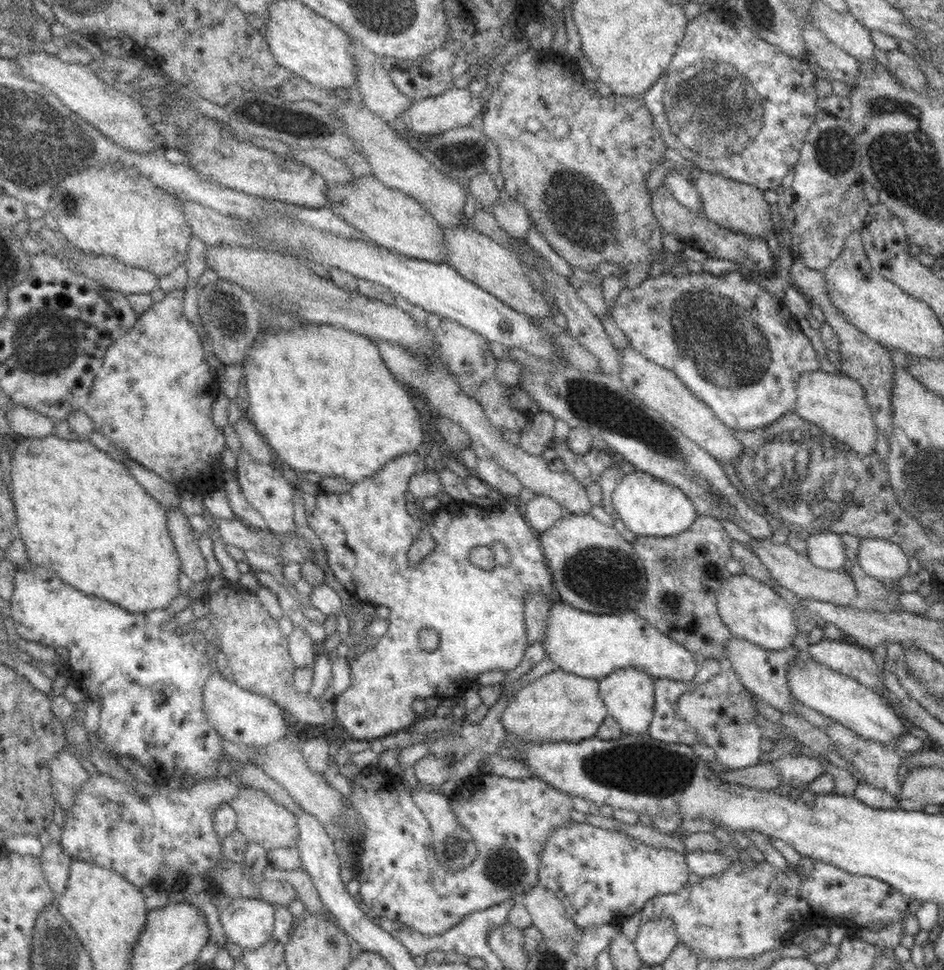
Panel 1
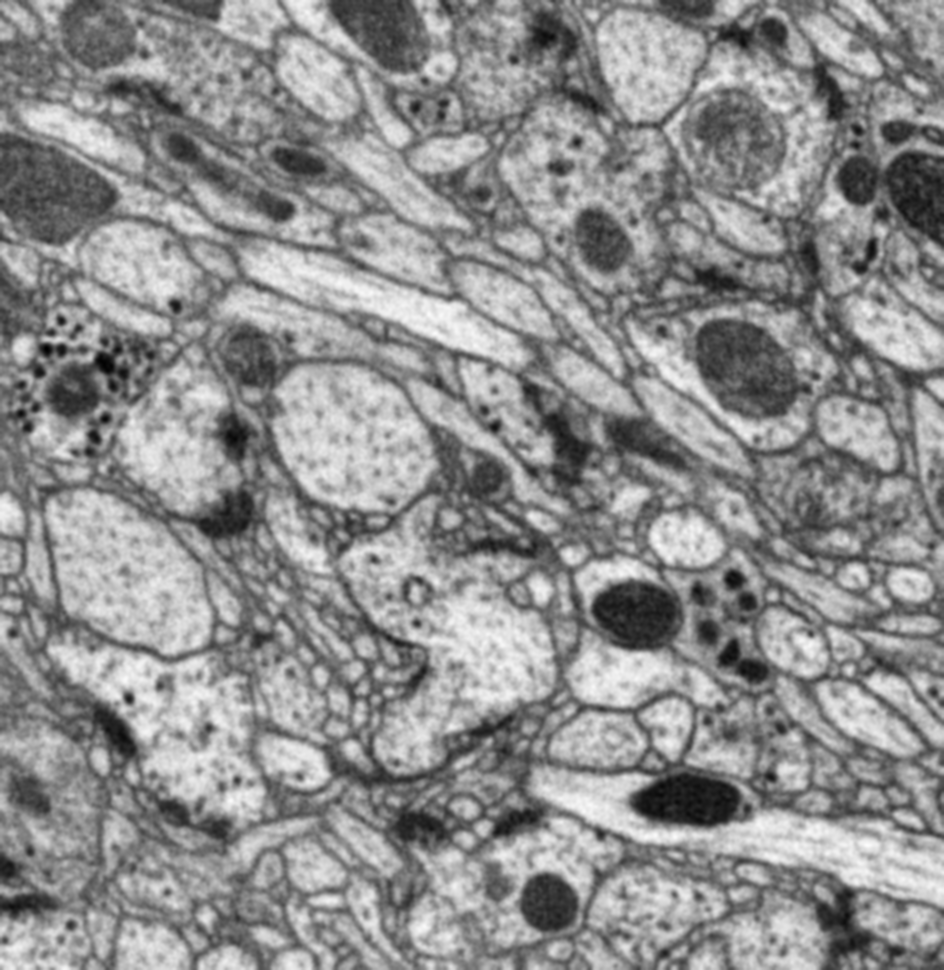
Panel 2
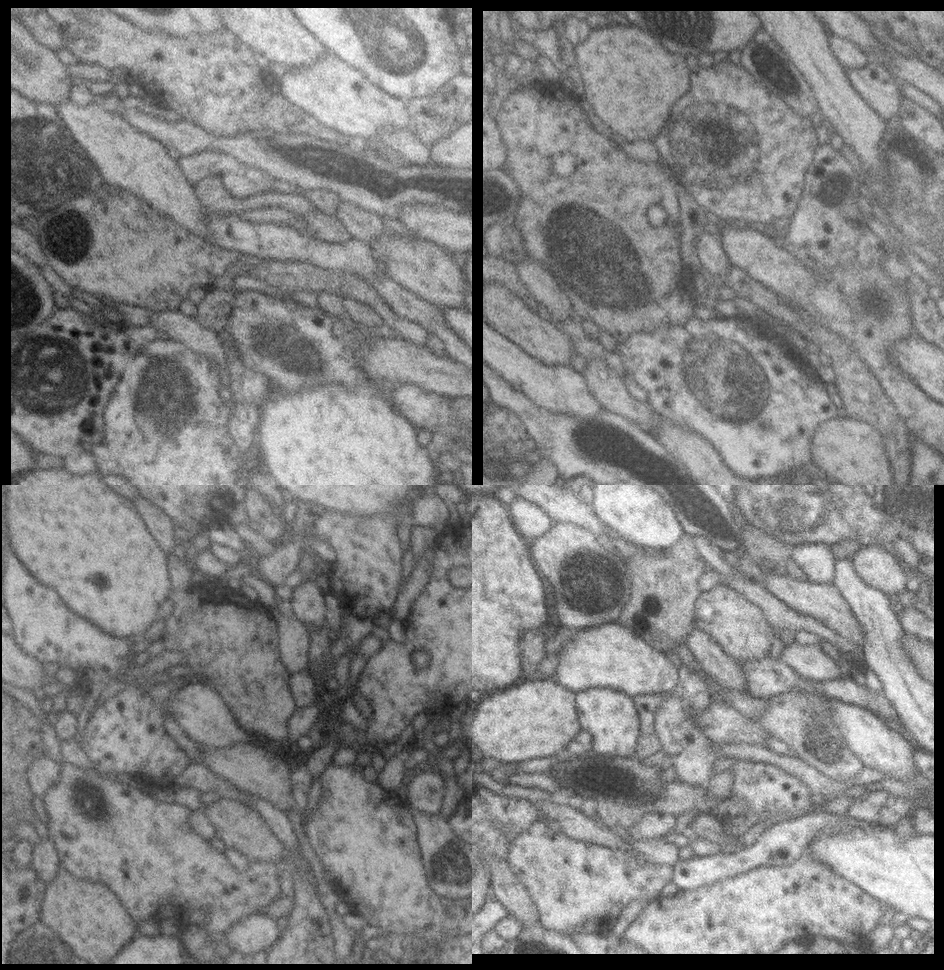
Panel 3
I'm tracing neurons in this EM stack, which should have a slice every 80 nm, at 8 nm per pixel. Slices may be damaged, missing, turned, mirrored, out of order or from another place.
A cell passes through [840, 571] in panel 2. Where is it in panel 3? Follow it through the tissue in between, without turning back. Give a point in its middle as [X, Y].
[816, 561]

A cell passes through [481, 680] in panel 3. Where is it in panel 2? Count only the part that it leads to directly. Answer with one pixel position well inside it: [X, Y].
[486, 658]

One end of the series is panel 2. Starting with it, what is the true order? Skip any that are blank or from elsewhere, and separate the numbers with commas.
2, 1, 3

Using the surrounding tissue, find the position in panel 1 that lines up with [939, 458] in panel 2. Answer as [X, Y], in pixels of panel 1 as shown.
[909, 435]

